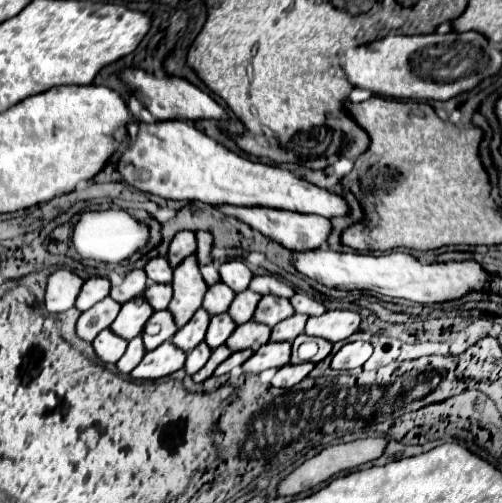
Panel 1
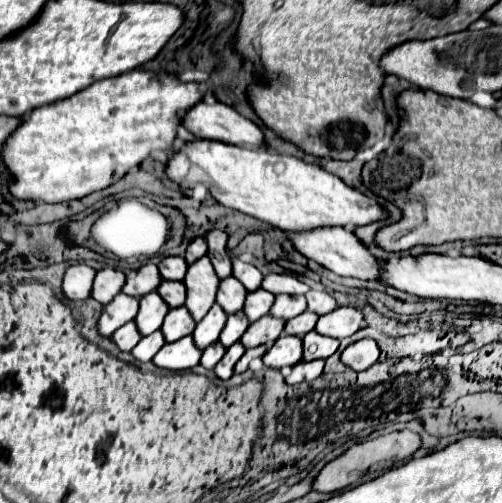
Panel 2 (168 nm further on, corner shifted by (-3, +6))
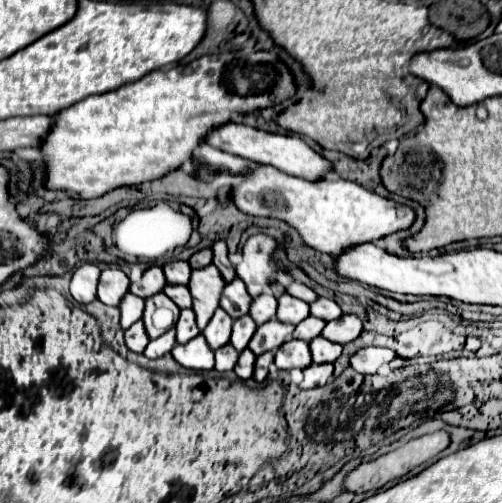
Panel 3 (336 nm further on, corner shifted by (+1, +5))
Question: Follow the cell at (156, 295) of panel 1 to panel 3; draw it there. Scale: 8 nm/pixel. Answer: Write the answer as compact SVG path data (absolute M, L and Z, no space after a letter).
M166 285L164 293L180 307L180 309L188 309L192 307L192 295L188 291L188 287L184 285Z

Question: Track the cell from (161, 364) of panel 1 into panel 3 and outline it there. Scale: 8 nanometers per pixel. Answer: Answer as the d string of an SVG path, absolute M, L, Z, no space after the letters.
M202 335L194 337L186 345L176 345L176 349L172 349L172 355L180 365L188 369L198 369L198 371L210 371L214 369L214 363L216 363L214 351L210 349L210 345Z

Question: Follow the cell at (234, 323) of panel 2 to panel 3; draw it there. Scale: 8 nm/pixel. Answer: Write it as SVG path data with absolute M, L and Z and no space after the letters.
M244 315L240 319L234 321L234 327L232 327L232 337L230 337L230 343L236 345L236 349L244 351L248 347L248 341L252 339L252 335L256 333L258 325L254 323L254 319L250 315Z

